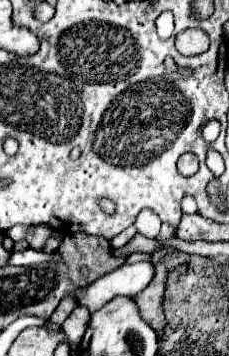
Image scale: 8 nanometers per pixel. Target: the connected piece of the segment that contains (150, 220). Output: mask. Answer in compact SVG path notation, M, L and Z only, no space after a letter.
M142 210L136 218L136 227L146 238L156 238L160 232L162 221L152 210Z

